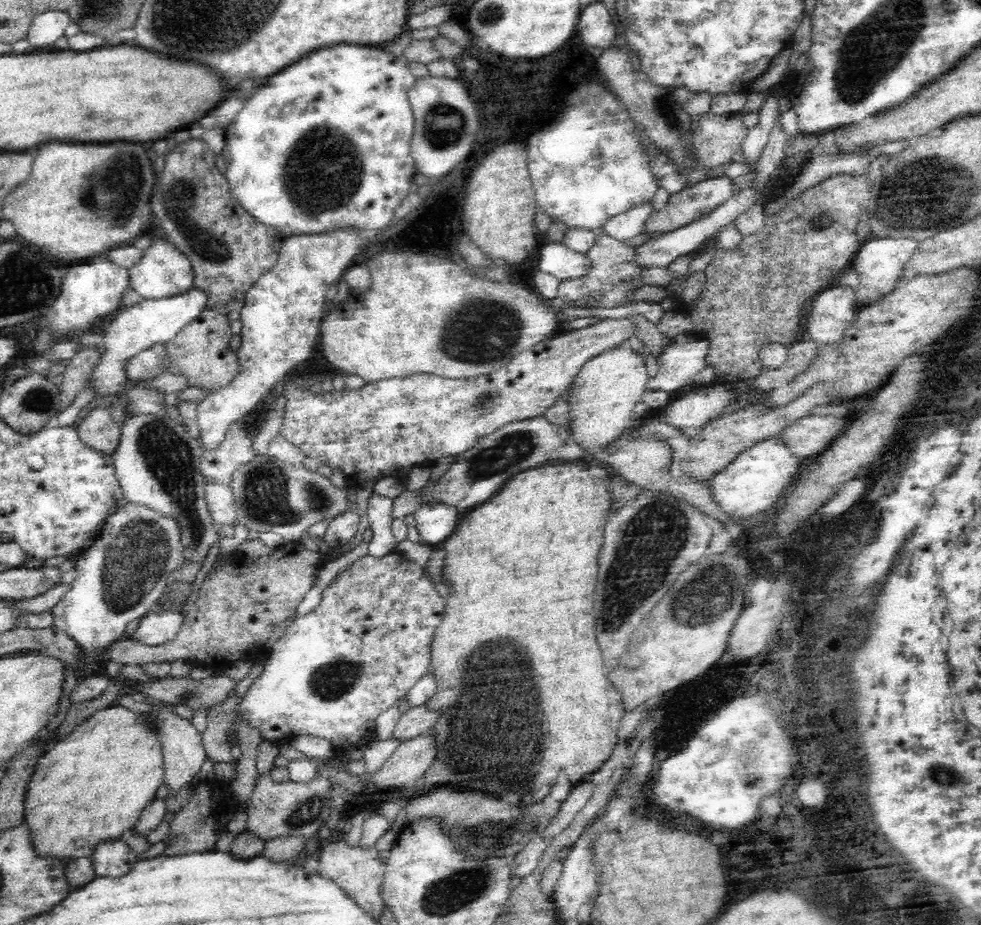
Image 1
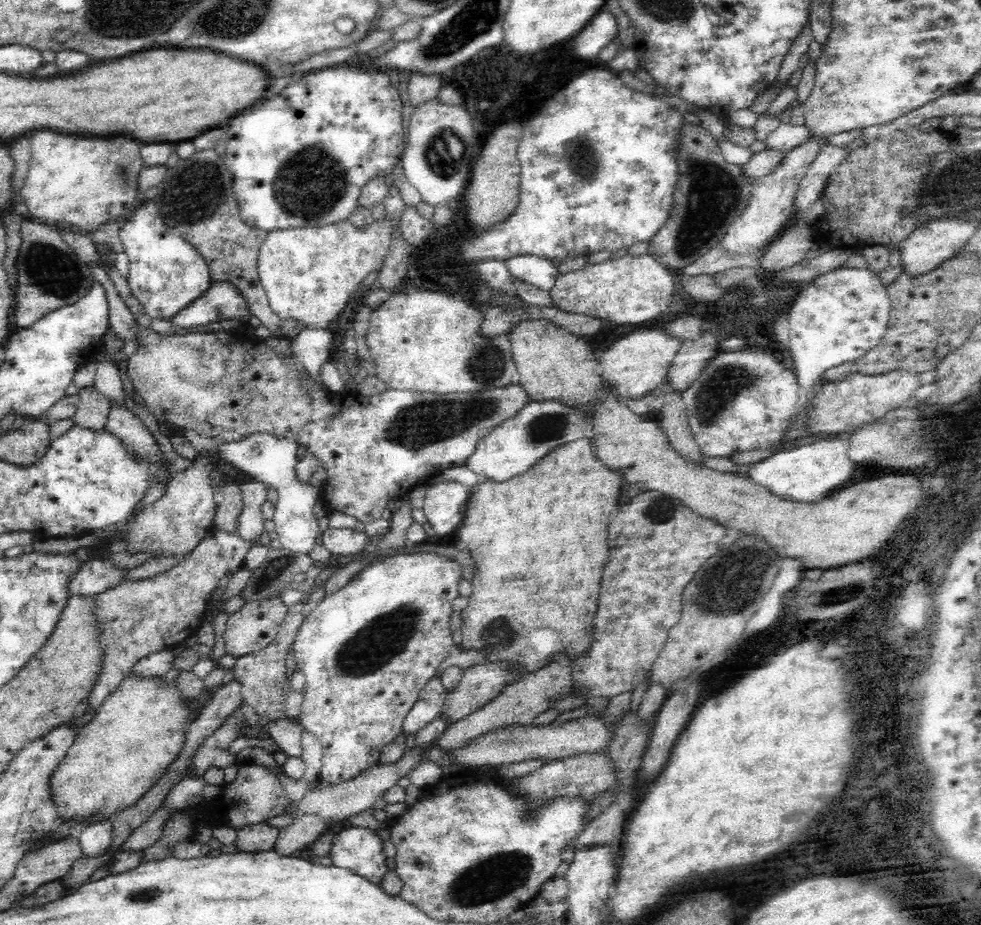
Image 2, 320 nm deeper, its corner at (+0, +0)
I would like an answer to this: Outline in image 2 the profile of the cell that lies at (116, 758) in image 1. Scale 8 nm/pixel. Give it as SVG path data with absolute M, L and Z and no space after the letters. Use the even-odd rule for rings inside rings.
M128 675L124 677L118 685L118 688L112 694L109 694L107 700L97 708L96 715L86 724L79 728L72 746L65 753L60 764L52 772L49 777L49 792L51 792L51 802L56 810L58 818L62 818L65 822L75 822L75 824L90 824L102 820L110 820L118 814L126 811L128 807L134 807L136 803L154 786L160 777L166 774L168 766L172 764L180 756L184 740L186 740L186 728L184 722L190 719L192 710L190 710L189 702L183 697L182 691L176 687L174 681L164 682L161 676L142 677L140 675Z

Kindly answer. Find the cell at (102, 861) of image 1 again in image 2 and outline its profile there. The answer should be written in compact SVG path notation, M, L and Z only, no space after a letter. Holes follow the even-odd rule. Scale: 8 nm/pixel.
M92 822L84 826L77 835L80 839L80 850L85 858L102 858L108 854L113 842L113 822Z

